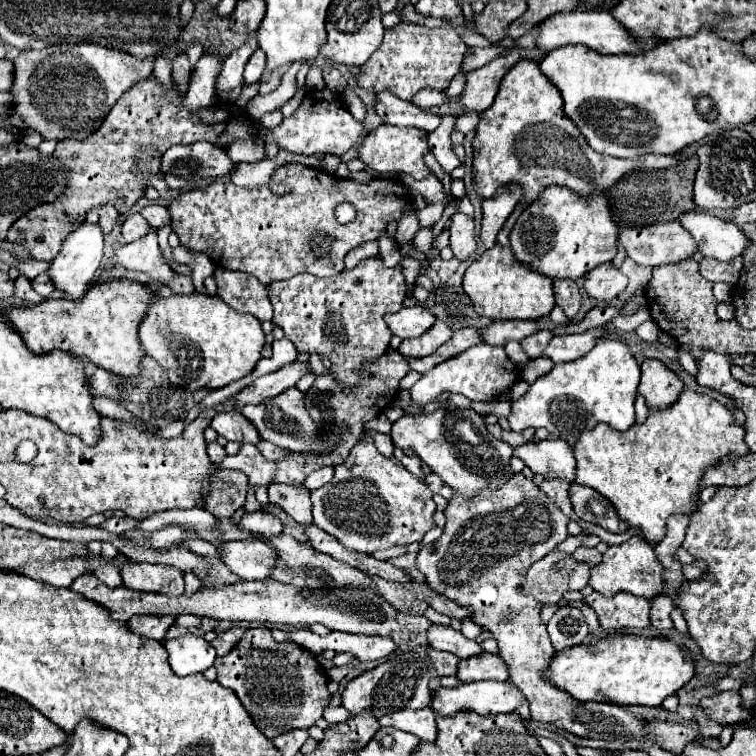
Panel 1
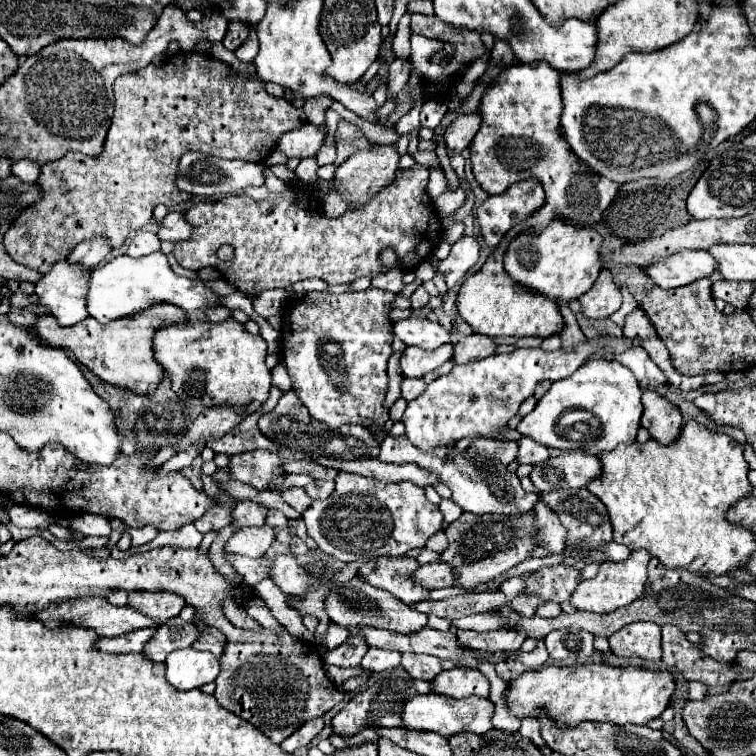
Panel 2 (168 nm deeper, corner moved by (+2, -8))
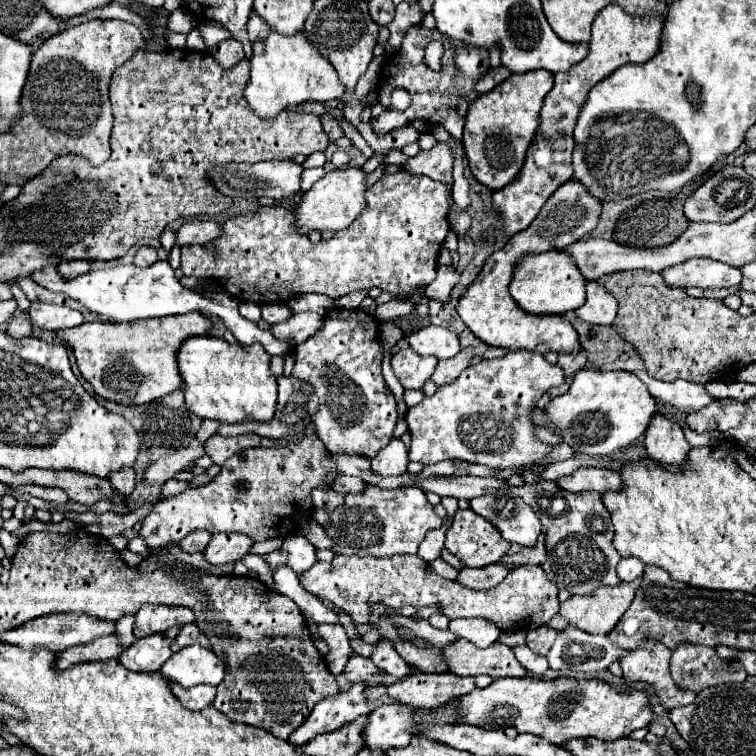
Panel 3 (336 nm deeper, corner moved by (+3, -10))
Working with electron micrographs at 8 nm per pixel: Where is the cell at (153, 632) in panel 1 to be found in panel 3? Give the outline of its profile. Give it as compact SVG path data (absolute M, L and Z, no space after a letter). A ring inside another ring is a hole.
M108 635L104 639L96 639L96 643L86 643L84 647L68 647L54 659L54 669L64 671L76 663L92 663L92 661L106 661L116 659L124 647L120 647L118 635Z

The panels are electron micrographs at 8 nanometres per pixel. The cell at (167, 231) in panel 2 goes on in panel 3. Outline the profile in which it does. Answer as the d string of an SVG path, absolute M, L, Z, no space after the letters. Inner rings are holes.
M188 221L180 227L176 235L176 243L192 245L192 243L210 243L222 235L222 225L216 221Z

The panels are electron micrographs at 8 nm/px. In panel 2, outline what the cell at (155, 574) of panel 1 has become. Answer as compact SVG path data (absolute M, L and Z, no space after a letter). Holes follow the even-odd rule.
M129 593L129 605L137 611L151 617L155 623L165 623L171 617L177 617L185 607L185 599L175 593Z

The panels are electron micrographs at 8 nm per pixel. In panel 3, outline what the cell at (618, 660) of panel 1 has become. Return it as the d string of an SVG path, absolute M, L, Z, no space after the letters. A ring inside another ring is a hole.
M496 679L484 689L476 689L464 699L456 699L448 703L448 707L456 707L460 711L460 721L466 725L476 725L482 729L506 729L514 727L518 733L540 735L556 745L568 743L570 739L602 739L614 741L620 737L628 737L632 731L648 727L652 719L652 707L648 705L648 697L640 691L634 693L618 693L604 681L598 679Z

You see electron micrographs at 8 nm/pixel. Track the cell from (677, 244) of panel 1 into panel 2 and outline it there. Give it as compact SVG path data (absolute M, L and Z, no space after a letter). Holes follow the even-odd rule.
M689 251L673 253L669 257L661 257L653 265L645 265L645 273L653 279L655 285L663 289L675 289L689 285L701 277L709 277L717 271L715 259L707 251Z

